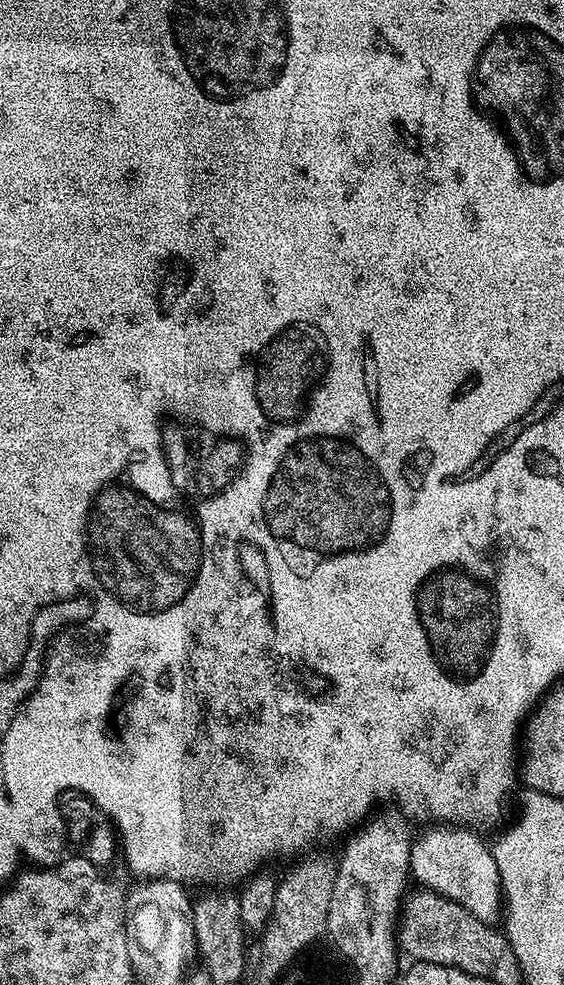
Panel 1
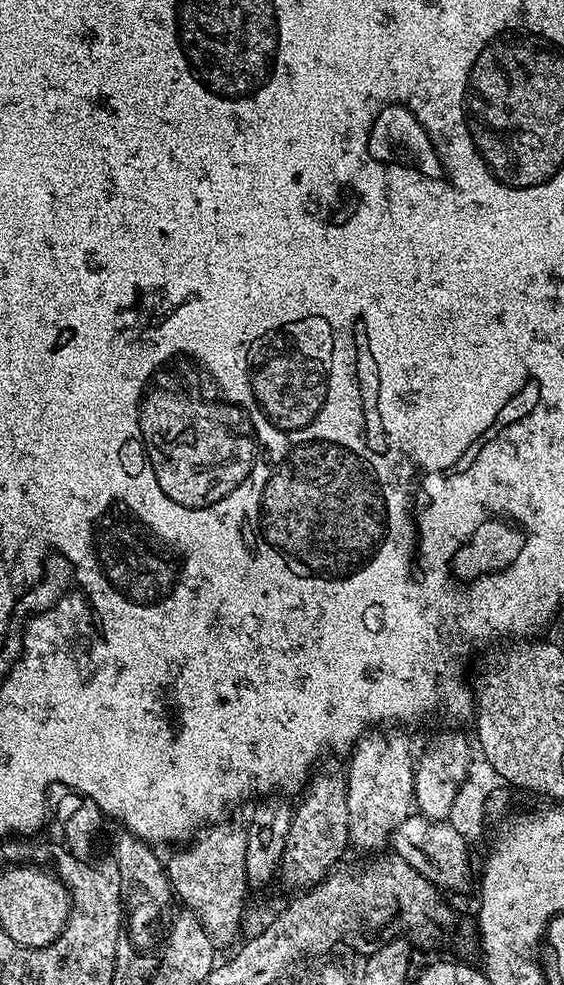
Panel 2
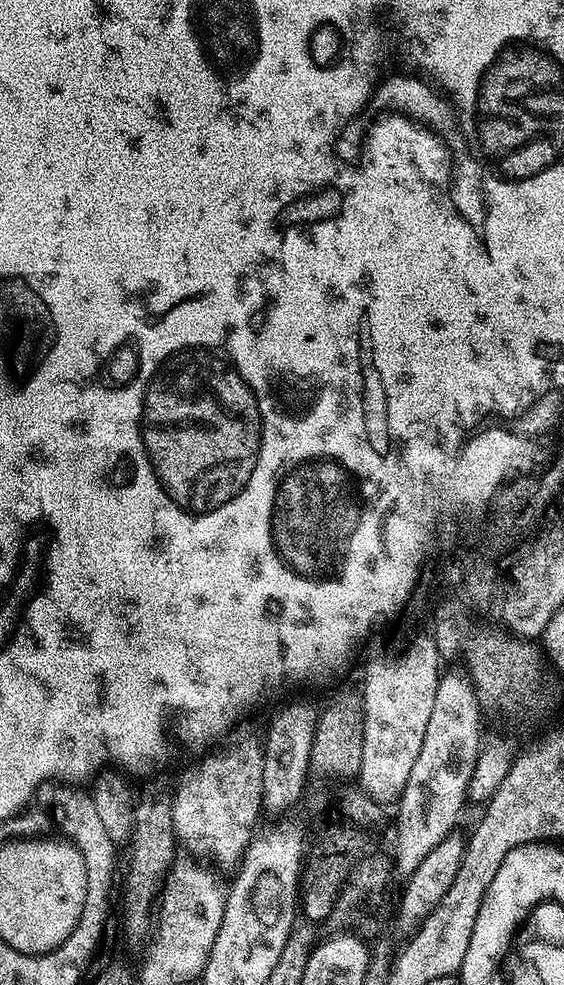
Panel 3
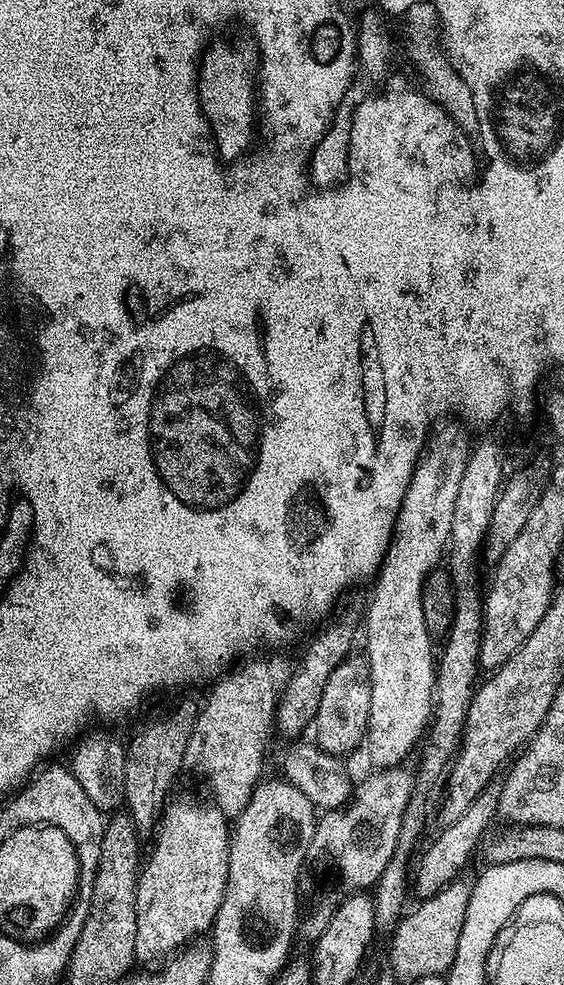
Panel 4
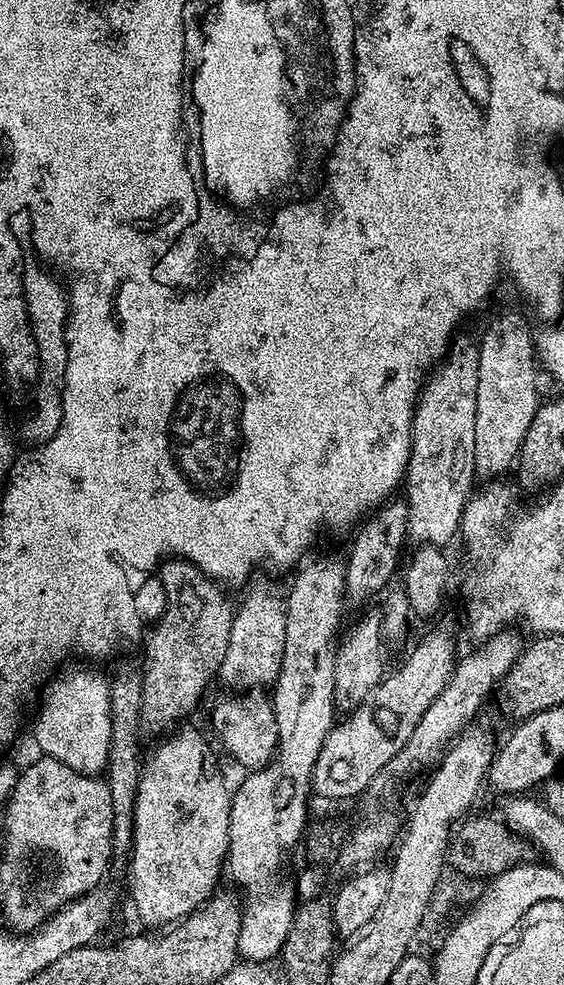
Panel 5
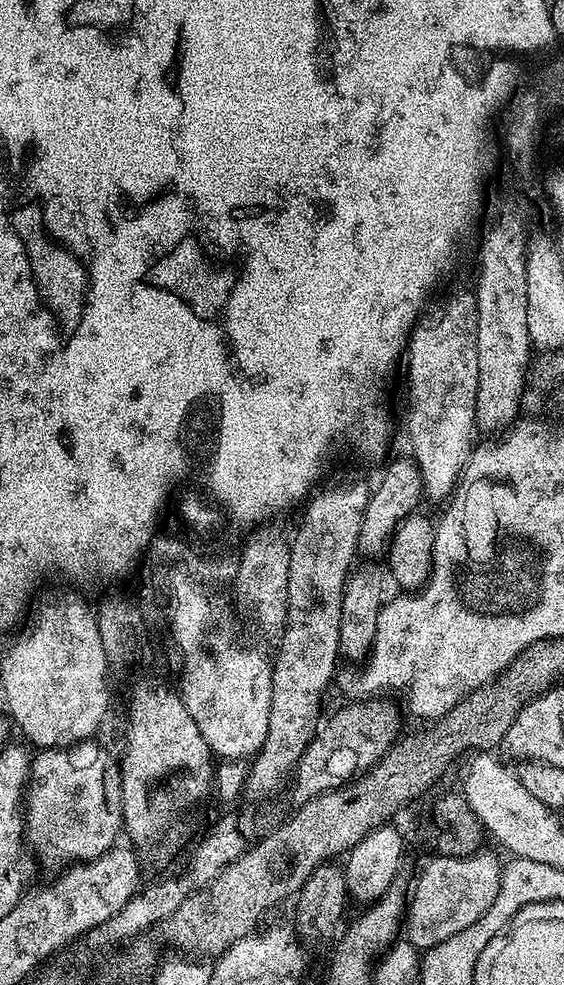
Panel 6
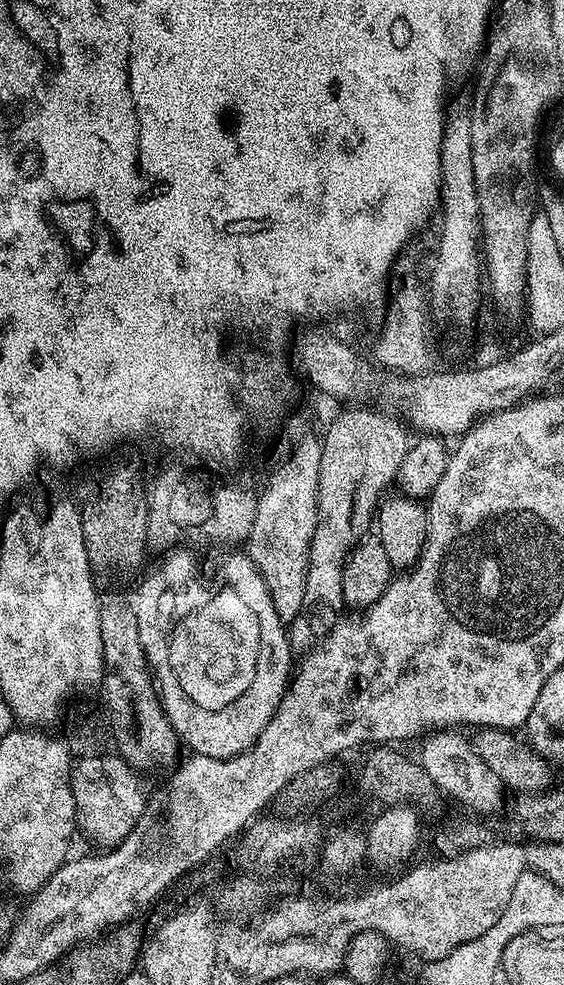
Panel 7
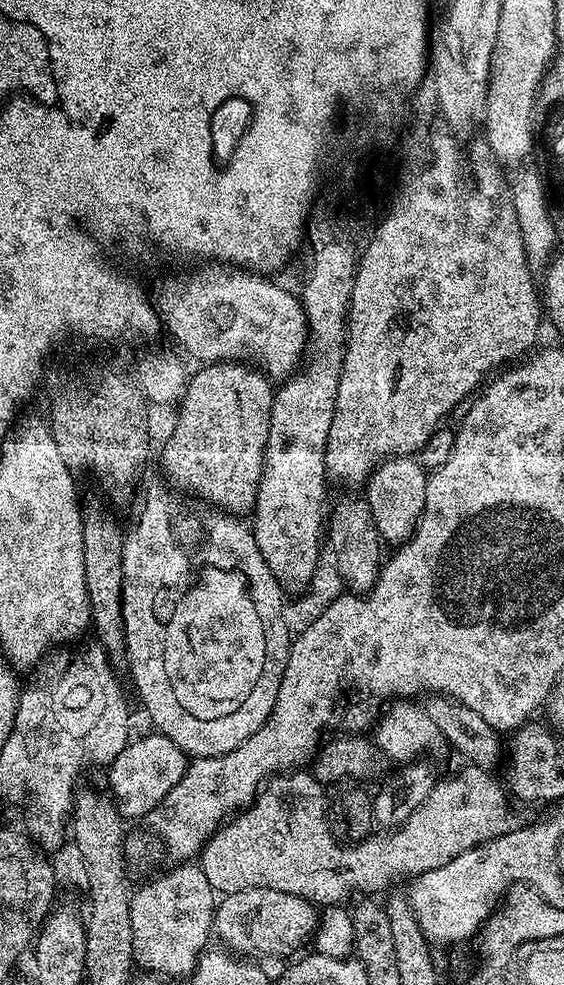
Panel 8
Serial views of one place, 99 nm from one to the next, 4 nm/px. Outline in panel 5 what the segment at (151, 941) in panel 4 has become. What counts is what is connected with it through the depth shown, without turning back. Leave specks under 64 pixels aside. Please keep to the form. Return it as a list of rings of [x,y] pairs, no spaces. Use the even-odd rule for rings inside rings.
[[[168,734],[164,740],[149,756],[146,756],[146,763],[140,770],[140,781],[138,782],[136,801],[134,802],[134,830],[132,831],[132,847],[130,857],[132,861],[128,864],[128,892],[132,895],[132,904],[136,907],[136,912],[140,915],[140,920],[149,929],[156,930],[161,926],[171,926],[177,921],[183,920],[185,916],[206,902],[213,893],[217,891],[216,883],[222,876],[222,865],[225,863],[228,854],[228,831],[230,830],[230,810],[232,809],[232,792],[230,784],[224,781],[224,776],[220,773],[220,768],[216,765],[216,760],[212,757],[212,748],[208,744],[180,744],[176,734]]]

